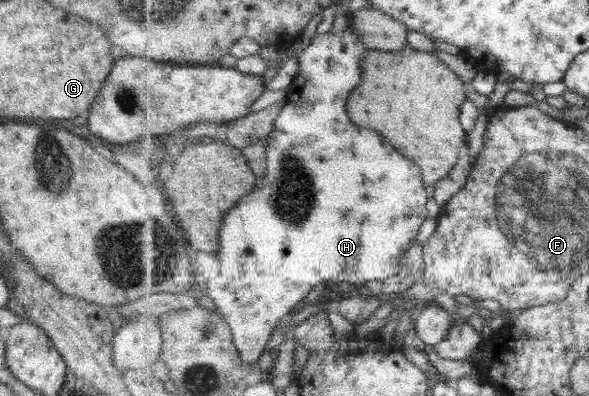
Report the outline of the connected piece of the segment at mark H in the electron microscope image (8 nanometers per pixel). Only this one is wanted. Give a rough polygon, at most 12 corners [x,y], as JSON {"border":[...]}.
{"border":[[317,33],[224,218],[244,362],[323,282],[391,280],[421,168],[349,120],[368,46]]}

